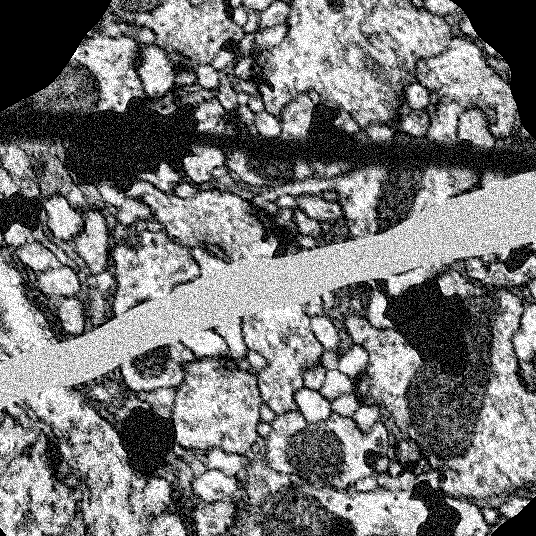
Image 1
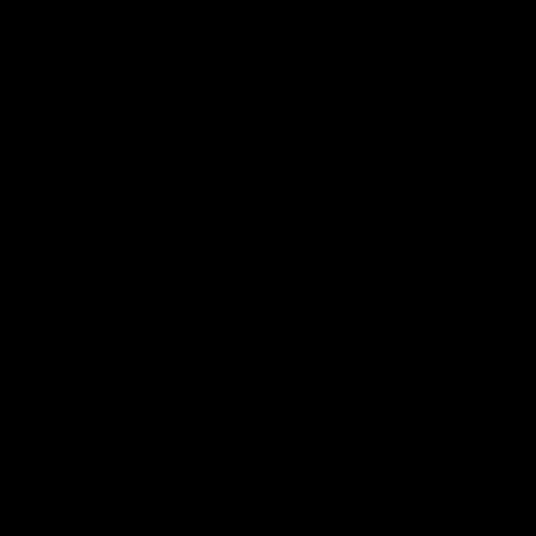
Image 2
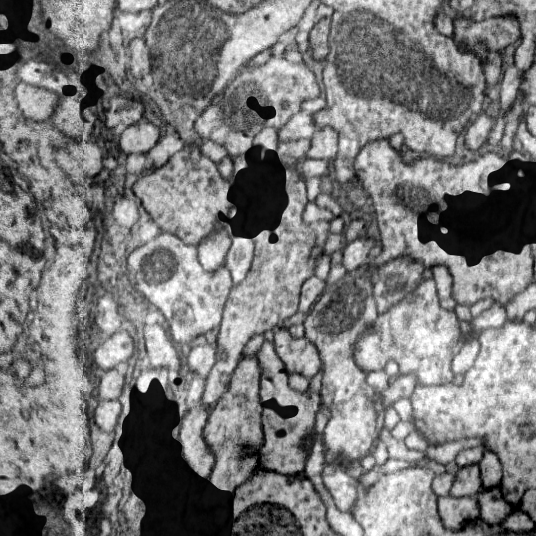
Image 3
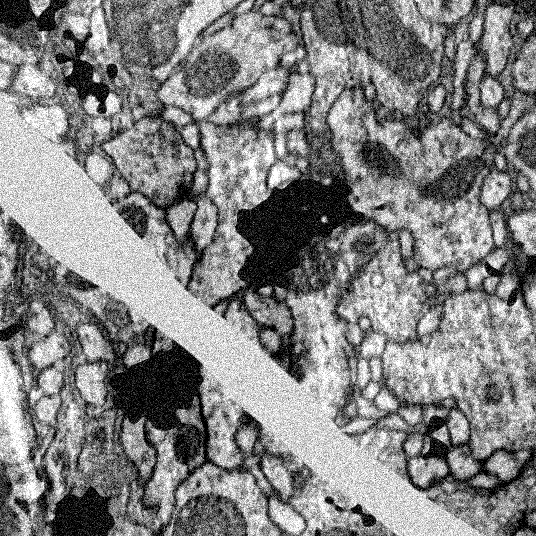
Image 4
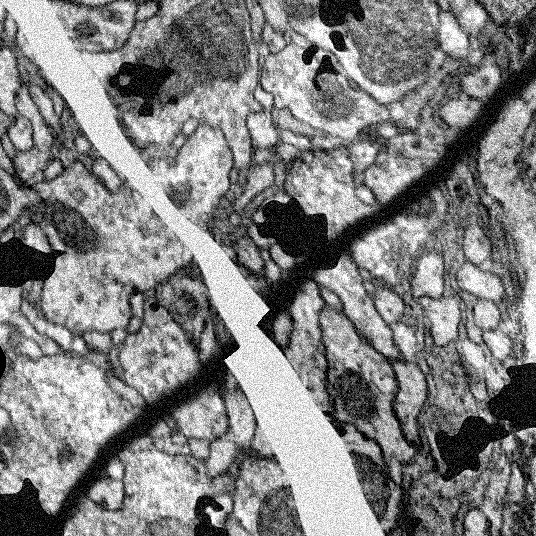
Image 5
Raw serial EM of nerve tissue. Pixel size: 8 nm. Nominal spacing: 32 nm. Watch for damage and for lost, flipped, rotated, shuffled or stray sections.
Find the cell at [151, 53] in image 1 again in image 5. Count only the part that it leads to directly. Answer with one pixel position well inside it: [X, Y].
[239, 412]

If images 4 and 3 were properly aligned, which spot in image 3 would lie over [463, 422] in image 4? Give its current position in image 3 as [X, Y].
[494, 461]

